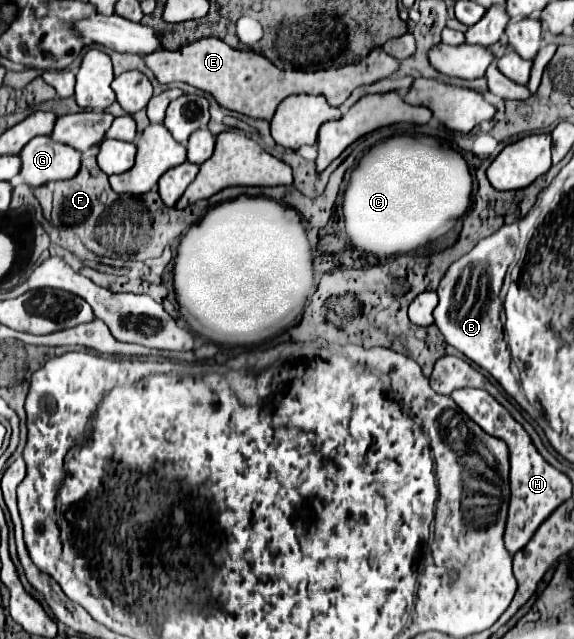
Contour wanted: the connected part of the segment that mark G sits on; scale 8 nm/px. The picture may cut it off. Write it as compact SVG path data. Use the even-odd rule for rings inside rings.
M36 136L32 138L20 152L20 160L22 160L22 178L28 186L36 188L36 186L44 186L48 182L54 180L70 180L78 174L80 170L80 152L72 150L66 144L54 142L50 136Z

